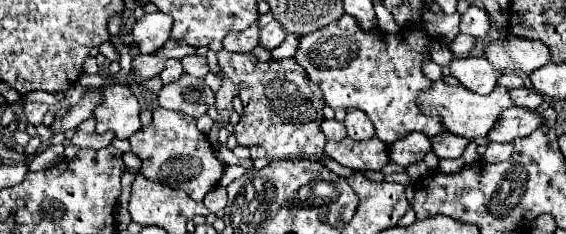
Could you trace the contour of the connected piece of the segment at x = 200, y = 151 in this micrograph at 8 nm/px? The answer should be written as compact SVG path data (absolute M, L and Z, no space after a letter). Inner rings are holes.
M162 107L154 109L152 123L140 127L140 131L130 137L130 145L132 145L130 151L142 161L142 165L138 169L138 173L142 177L164 183L172 189L182 189L194 201L202 201L204 195L214 185L218 185L218 181L224 173L224 165L216 159L214 149L208 143L208 137L202 131L198 131L196 119L192 119L184 113L168 111ZM144 131L148 131L148 133L144 135Z

